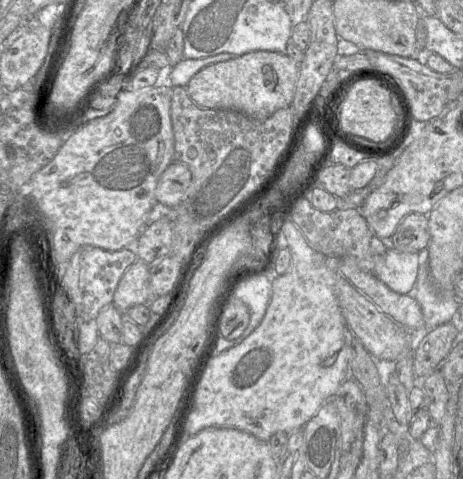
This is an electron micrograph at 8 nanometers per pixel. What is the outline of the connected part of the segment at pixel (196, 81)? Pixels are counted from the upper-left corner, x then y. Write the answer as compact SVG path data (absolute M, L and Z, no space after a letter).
M251 51L204 67L190 79L186 91L201 108L236 110L253 118L267 118L291 104L298 75L299 64L285 53Z

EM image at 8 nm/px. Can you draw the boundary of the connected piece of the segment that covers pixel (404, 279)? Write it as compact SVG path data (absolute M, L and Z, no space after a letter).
M391 248L372 273L394 292L407 294L417 280L419 266L418 252L402 252Z

